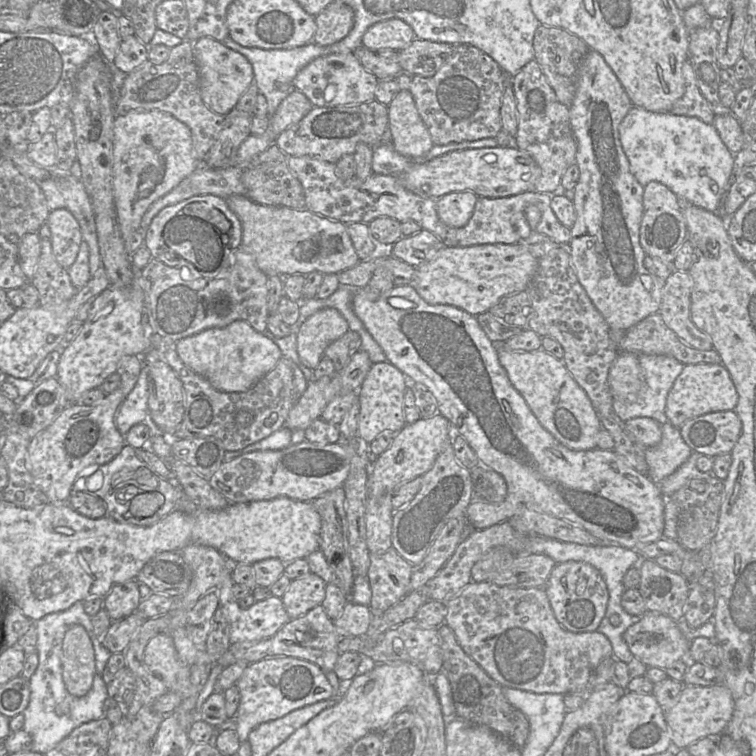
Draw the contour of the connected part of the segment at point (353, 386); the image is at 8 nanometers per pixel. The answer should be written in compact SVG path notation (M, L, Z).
M359 349L340 371L308 382L307 388L290 410L284 426L291 431L305 430L314 420L321 418L324 408L335 397L349 392L358 392L371 366L372 362L368 353Z

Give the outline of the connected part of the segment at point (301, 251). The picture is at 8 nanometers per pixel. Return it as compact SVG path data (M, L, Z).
M231 195L226 203L242 224L240 247L250 253L267 276L307 275L313 271L335 273L352 268L359 259L346 224L318 215L307 208L268 206L253 202L245 195Z

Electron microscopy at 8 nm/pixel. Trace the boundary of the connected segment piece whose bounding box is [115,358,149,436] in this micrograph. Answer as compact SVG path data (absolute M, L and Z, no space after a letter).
M142 358L142 368L138 380L120 405L115 416L115 425L123 436L132 426L148 419L148 397L147 365Z

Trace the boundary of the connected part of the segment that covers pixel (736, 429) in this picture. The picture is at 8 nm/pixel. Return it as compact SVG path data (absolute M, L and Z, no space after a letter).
M727 410L689 419L679 430L694 452L715 457L731 452L741 435L742 424L735 410Z

